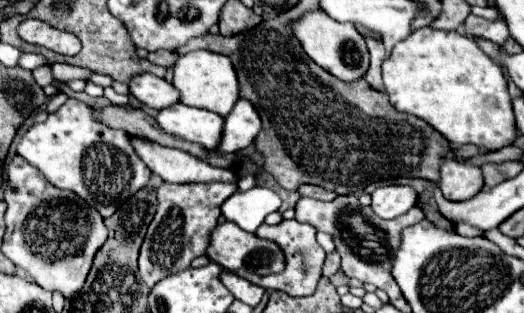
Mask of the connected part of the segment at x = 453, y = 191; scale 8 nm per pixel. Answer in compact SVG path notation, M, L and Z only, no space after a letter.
M444 160L440 166L440 182L438 182L442 196L452 202L462 202L476 196L482 186L484 178L478 166L460 162L460 160Z

